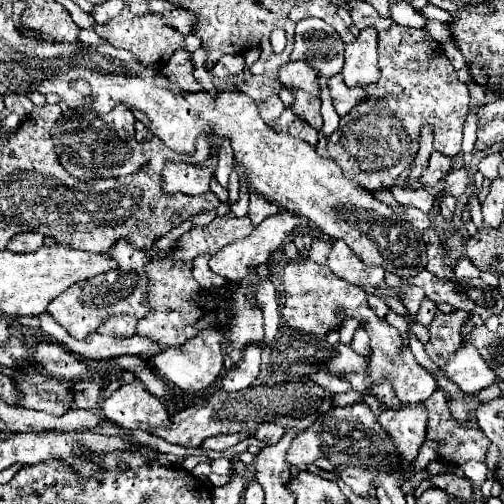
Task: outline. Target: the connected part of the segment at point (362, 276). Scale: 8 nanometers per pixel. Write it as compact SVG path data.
M334 240L326 266L342 280L356 286L362 284L376 286L384 280L384 270L378 266L366 266L358 256L354 256L354 252L346 246L344 240Z

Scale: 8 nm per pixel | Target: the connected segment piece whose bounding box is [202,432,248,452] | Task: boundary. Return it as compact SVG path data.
M244 432L214 436L206 438L206 440L204 440L204 444L202 444L202 448L206 448L206 450L223 452L237 445L246 439L246 437L248 437L248 434Z

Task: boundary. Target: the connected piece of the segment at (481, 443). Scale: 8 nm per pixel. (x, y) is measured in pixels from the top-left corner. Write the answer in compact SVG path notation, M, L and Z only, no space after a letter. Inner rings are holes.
M440 388L424 404L426 404L426 410L428 410L426 438L438 444L436 454L438 454L440 462L446 462L446 464L452 462L456 466L462 466L470 460L476 460L476 462L486 460L486 452L488 452L488 446L492 442L486 438L486 434L478 428L478 422L474 420L474 410L478 410L478 406L480 406L480 402L476 398L466 396L466 404L468 404L468 412L470 412L470 424L458 424L458 420L454 420L454 416L450 416L450 410L448 410L448 404L446 404L446 392L440 392Z

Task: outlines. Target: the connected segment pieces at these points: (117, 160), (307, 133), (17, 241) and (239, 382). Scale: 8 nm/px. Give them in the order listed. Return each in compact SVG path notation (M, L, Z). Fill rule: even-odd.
M118 106L104 116L80 116L78 108L68 108L52 126L54 152L62 160L62 168L76 180L92 178L118 178L130 176L146 166L142 146L134 138L134 116L126 106Z
M300 122L300 126L304 126L304 128L302 128L302 130L300 130L300 128L294 128L290 134L306 140L310 146L316 146L316 142L318 142L318 132L316 132L314 128L310 128L306 122Z
M22 232L18 236L10 238L10 244L6 246L12 252L34 252L44 244L44 236L38 232Z
M248 346L244 352L244 360L242 360L242 364L238 364L234 368L234 374L222 376L222 380L220 380L222 390L236 392L236 390L252 386L260 372L260 352L262 352L262 346Z

